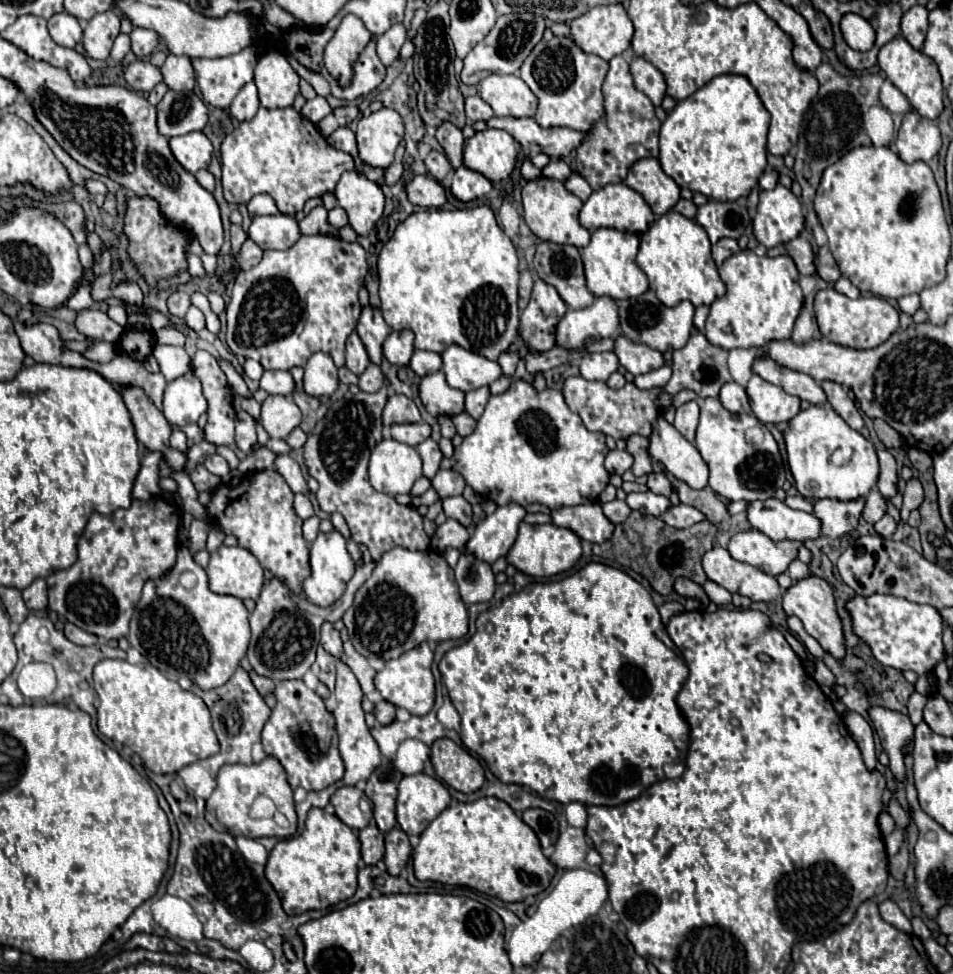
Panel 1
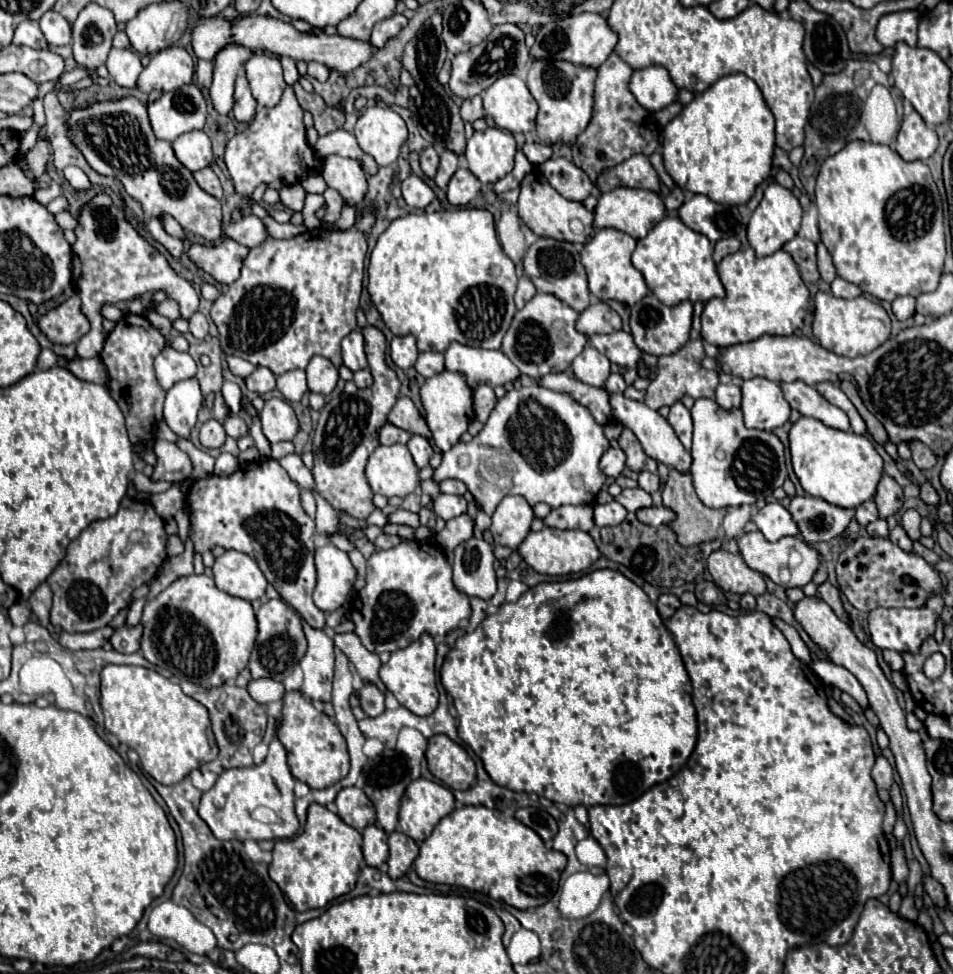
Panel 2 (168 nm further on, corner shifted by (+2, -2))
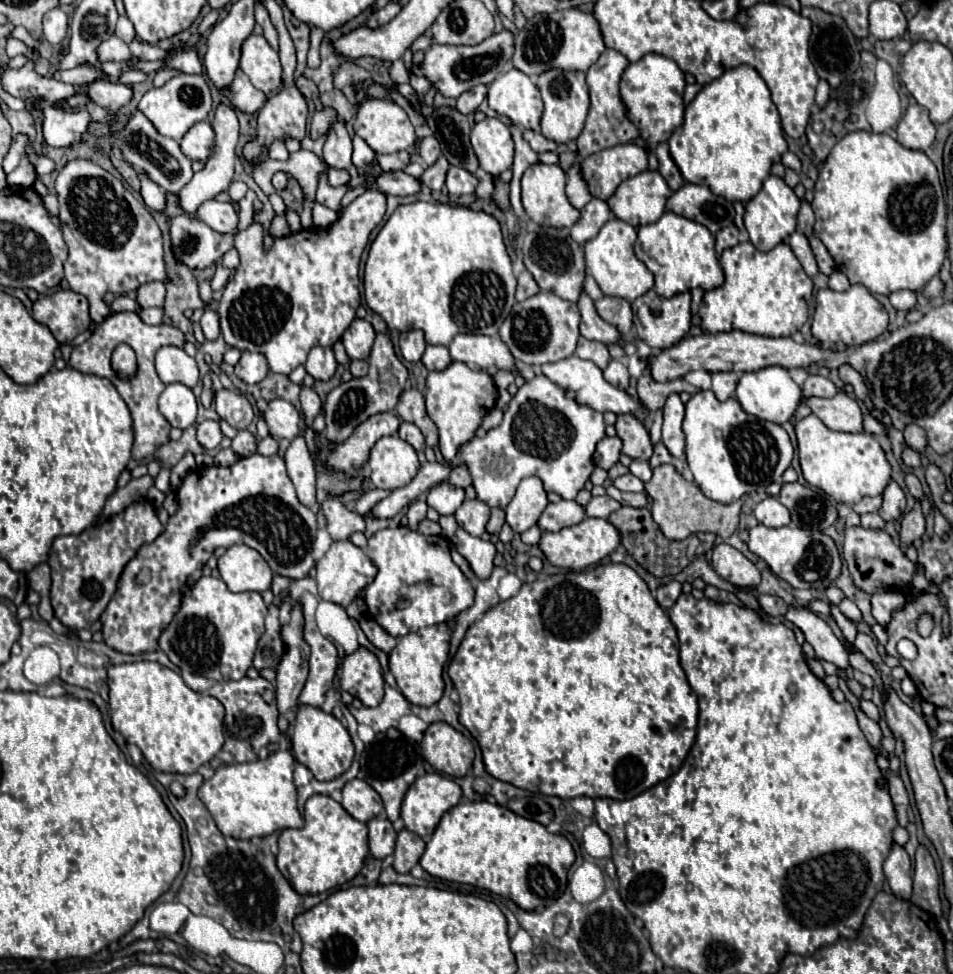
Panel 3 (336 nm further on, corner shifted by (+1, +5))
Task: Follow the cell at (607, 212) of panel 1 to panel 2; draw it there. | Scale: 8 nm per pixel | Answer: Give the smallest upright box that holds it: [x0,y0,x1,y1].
[594,187,666,239]

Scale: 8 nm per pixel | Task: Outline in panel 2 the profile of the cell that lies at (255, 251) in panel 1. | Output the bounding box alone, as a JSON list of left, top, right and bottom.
[186,239,248,285]

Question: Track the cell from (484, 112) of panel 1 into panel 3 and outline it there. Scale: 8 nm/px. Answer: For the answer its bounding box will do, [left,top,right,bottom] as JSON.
[455,84,487,114]

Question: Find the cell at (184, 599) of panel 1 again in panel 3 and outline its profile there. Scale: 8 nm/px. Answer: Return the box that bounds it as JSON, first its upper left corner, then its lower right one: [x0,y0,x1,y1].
[159,576,267,680]

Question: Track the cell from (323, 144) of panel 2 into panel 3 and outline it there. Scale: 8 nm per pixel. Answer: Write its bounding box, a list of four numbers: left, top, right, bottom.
[353,136,375,170]

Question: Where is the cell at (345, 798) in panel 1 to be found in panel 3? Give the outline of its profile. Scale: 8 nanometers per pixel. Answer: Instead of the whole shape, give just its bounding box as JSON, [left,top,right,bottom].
[341,778,383,822]

